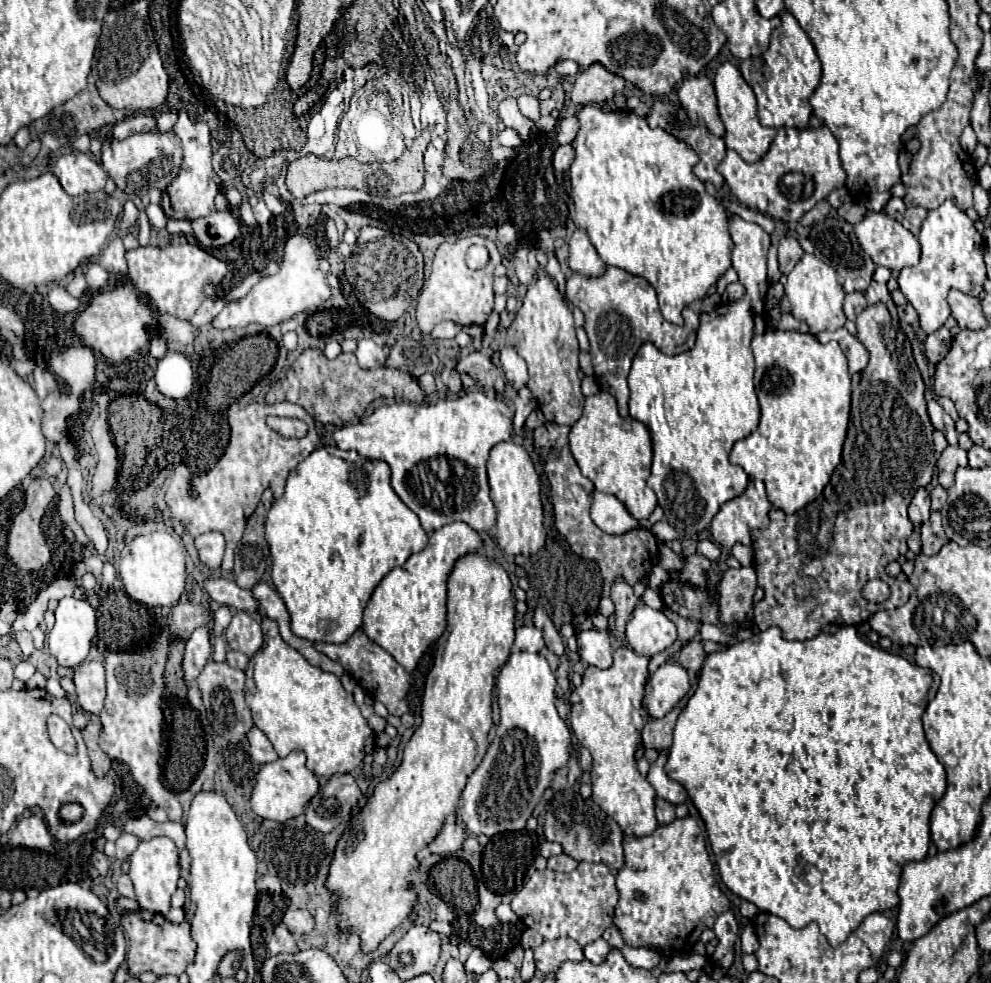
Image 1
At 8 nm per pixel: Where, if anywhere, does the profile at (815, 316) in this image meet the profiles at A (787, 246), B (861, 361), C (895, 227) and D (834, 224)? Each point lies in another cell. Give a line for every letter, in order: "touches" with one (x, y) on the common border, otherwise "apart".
A: touches (795, 265)
B: touches (829, 329)
C: apart
D: touches (834, 269)

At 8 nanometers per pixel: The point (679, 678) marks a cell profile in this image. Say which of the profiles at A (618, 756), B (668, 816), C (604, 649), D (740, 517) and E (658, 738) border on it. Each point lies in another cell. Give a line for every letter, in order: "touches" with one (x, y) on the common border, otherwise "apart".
A: touches (644, 697)
B: apart
C: apart
D: apart
E: touches (676, 704)

